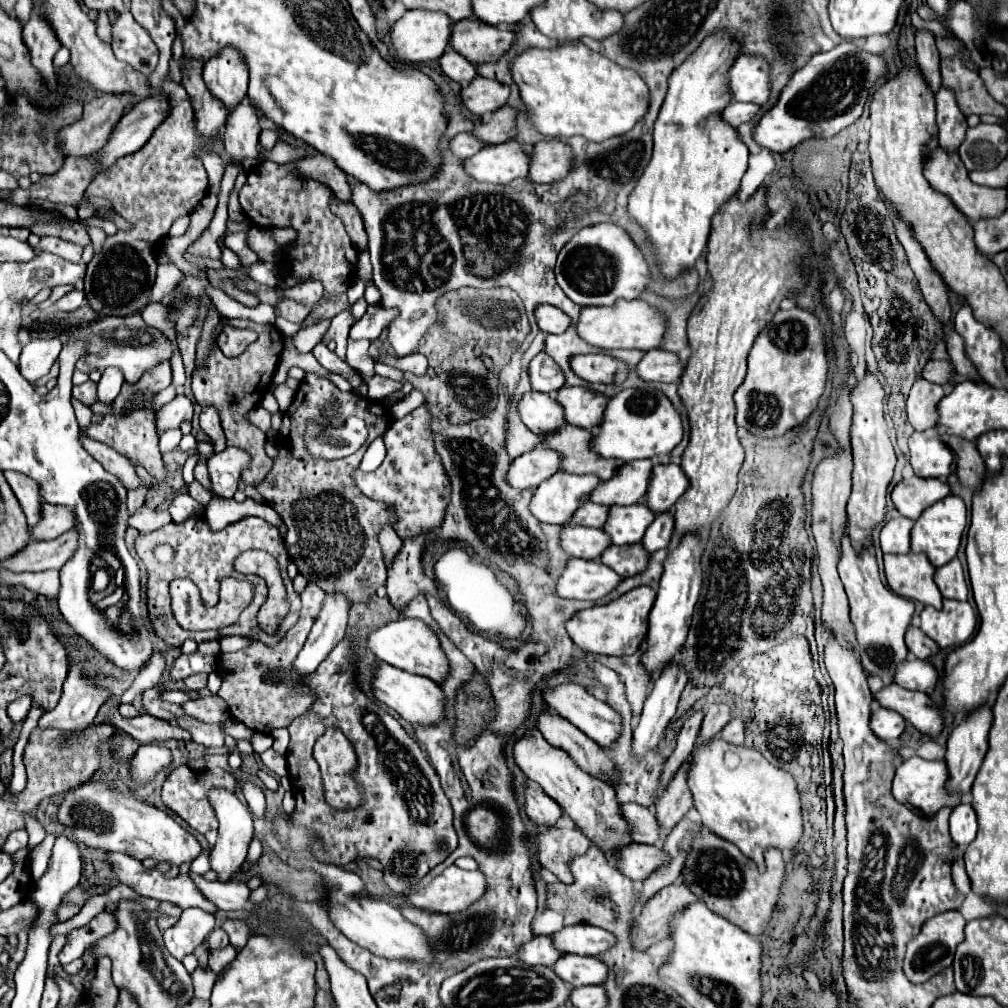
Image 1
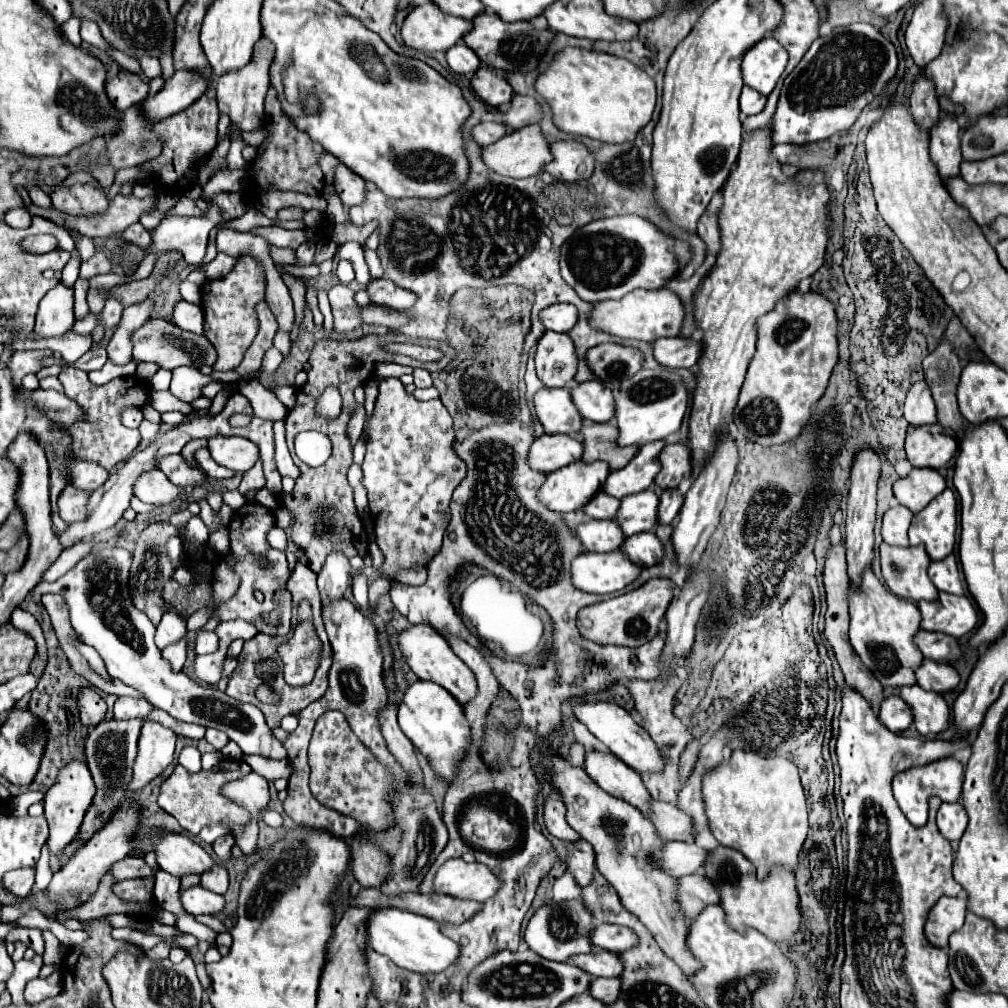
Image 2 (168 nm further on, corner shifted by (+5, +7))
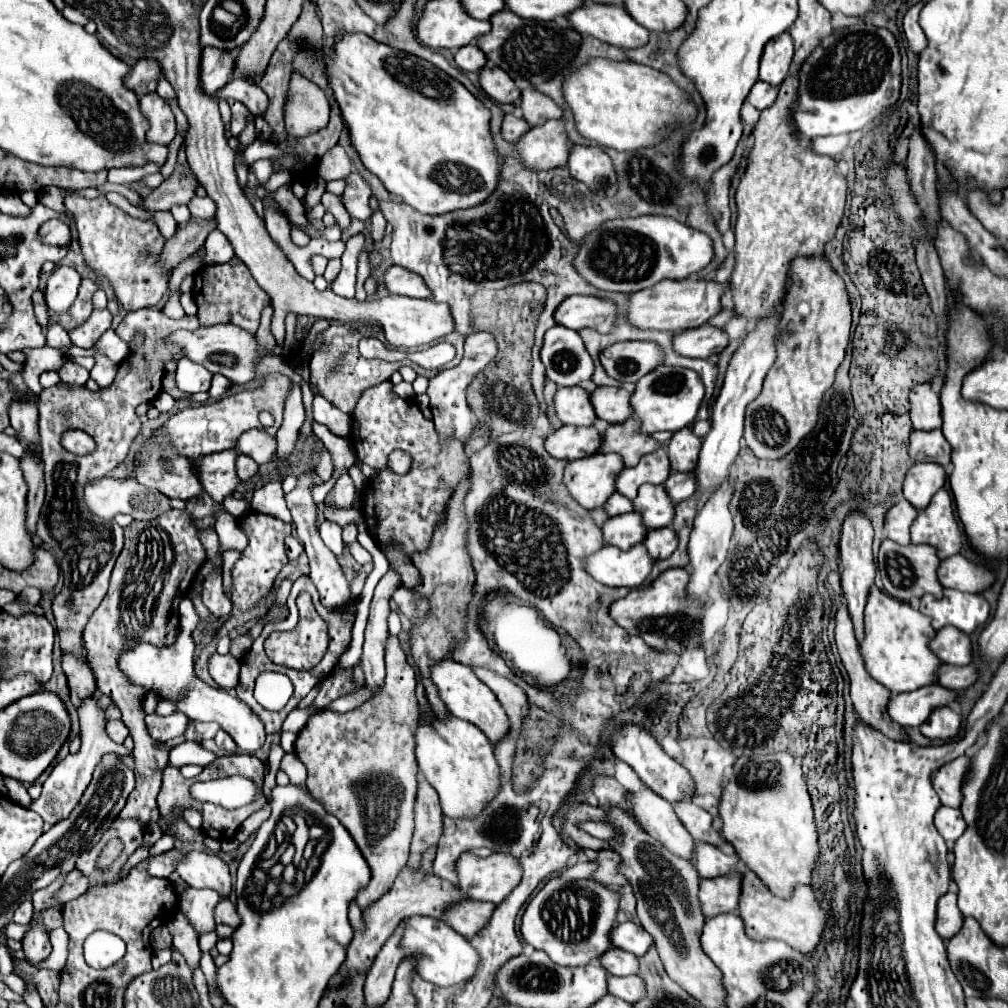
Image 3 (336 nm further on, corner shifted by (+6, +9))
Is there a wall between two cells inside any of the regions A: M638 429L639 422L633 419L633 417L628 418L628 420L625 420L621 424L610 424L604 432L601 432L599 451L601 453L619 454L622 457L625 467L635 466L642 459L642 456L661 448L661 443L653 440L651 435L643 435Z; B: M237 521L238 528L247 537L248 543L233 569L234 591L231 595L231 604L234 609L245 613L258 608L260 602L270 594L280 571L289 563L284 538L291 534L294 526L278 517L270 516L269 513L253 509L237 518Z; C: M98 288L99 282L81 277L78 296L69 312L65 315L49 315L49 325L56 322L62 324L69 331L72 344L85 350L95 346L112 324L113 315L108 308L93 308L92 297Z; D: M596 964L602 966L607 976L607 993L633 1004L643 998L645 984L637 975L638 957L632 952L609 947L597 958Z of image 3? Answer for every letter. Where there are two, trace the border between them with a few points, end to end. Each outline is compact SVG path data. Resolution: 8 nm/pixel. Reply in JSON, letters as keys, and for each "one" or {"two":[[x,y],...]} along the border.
{"A":"one","B":"one","C":{"two":[[95,309],[81,323],[75,325],[69,331]]},"D":{"two":[[609,975],[623,975],[636,975]]}}

